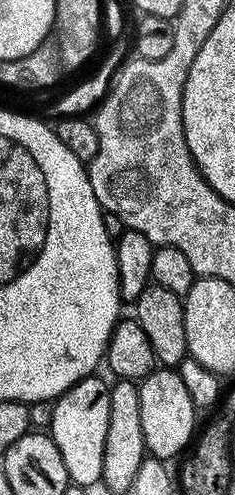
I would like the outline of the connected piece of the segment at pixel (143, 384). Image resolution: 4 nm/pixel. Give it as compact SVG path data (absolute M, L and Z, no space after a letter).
M158 367L140 381L138 394L140 395L140 427L144 427L147 454L171 459L170 457L176 456L182 448L185 450L196 433L196 428L194 429L196 410L188 390L184 388L184 379L180 379L180 375L173 368Z

